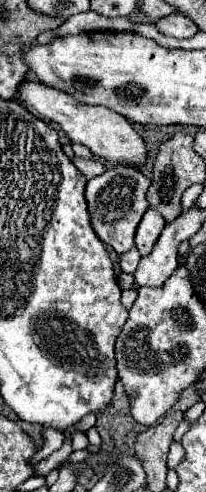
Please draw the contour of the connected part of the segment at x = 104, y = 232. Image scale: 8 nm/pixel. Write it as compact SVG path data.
M116 164L108 168L102 176L96 176L86 184L84 194L88 202L92 228L98 234L98 238L110 244L118 254L124 254L134 246L136 226L142 220L144 212L148 210L148 202L146 202L148 186L150 180L138 168L128 164Z

